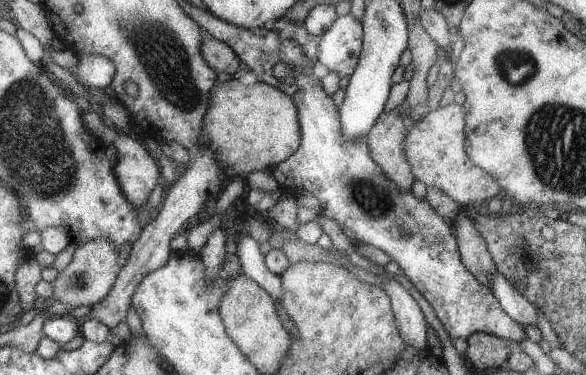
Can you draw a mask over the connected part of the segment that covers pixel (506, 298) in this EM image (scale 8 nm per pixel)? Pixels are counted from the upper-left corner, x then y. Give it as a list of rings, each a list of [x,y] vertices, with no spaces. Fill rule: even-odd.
[[[495,271],[491,285],[493,285],[492,293],[499,299],[501,308],[514,321],[519,322],[521,326],[537,325],[537,319],[539,319],[537,307],[531,304],[509,281],[505,281],[505,277],[498,271]]]

